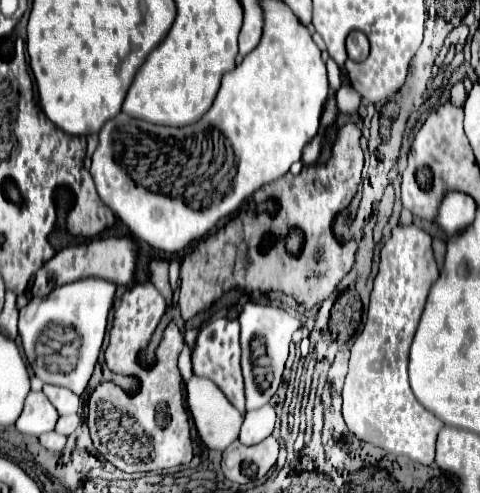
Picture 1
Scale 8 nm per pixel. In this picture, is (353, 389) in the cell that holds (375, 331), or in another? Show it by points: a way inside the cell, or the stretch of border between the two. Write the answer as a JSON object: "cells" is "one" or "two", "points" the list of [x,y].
{"cells":"one","points":[[364,360]]}

